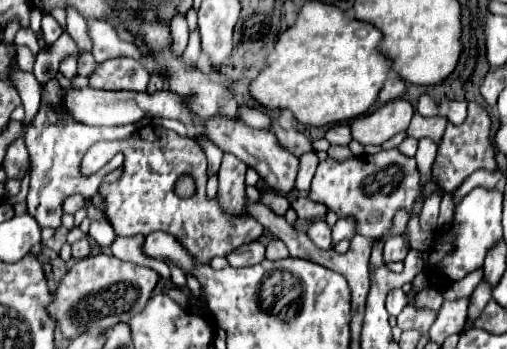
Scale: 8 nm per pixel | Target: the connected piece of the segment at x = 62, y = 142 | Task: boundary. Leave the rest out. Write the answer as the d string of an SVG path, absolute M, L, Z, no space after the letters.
M41 106L33 122L29 124L27 132L23 134L23 140L27 144L27 150L31 154L33 170L31 170L31 186L27 194L27 208L29 214L39 222L41 228L51 226L59 228L61 226L61 216L63 216L63 200L71 194L81 194L85 198L93 198L101 184L105 174L117 170L123 166L125 157L123 152L115 154L113 158L97 172L97 176L83 178L79 174L79 162L83 154L89 150L91 144L99 140L121 140L127 138L127 134L135 132L135 124L127 126L115 126L115 128L105 128L105 126L79 126L79 122L71 122L71 116L65 114L65 118L59 118L51 108Z

